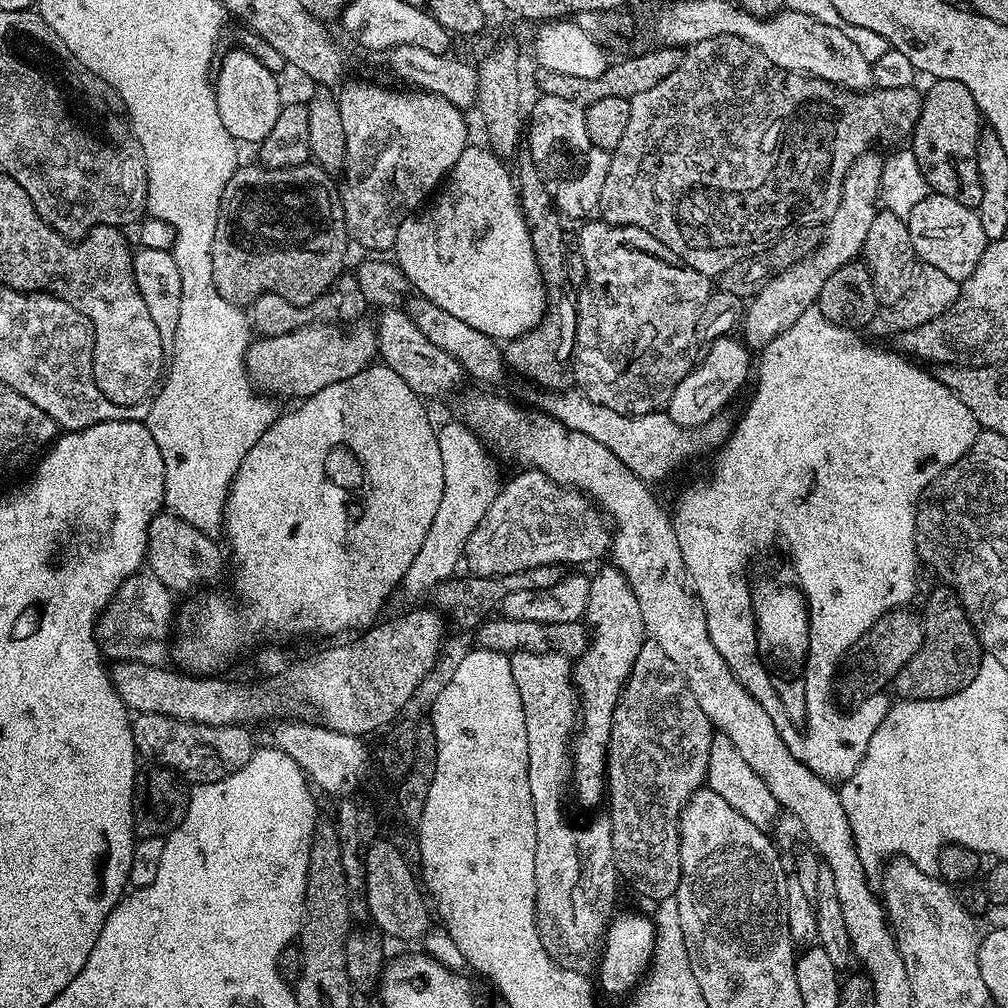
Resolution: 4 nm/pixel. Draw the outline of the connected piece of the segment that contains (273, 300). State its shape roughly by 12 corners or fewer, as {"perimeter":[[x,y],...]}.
{"perimeter":[[341,274],[314,302],[258,294],[246,315],[257,337],[317,322],[348,326],[369,303]]}

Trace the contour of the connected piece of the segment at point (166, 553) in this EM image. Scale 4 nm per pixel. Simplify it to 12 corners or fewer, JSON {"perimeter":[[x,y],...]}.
{"perimeter":[[171,514],[148,527],[147,571],[169,592],[218,579],[209,533]]}

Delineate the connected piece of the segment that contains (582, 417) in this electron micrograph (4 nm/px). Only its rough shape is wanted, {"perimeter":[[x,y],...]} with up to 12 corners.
{"perimeter":[[579,390],[541,391],[547,415],[602,442],[637,478],[664,480],[734,430],[664,410],[618,414]]}

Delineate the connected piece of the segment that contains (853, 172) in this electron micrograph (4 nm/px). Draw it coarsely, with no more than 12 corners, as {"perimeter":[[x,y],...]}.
{"perimeter":[[863,152],[824,241],[755,296],[742,339],[763,350],[801,323],[834,270],[863,253],[884,156]]}

